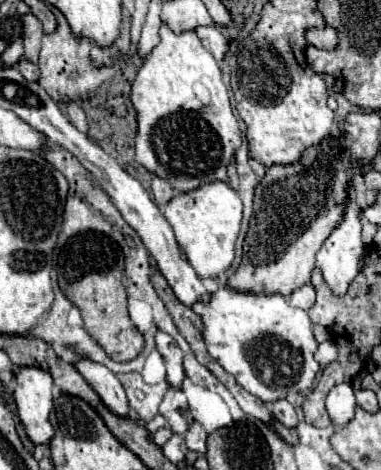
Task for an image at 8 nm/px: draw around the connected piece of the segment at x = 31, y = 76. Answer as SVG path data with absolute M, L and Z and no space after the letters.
M20 59L20 63L18 63L18 71L20 71L28 81L38 81L38 77L40 77L40 69L38 69L38 65L34 65L34 63L26 61L26 59Z

